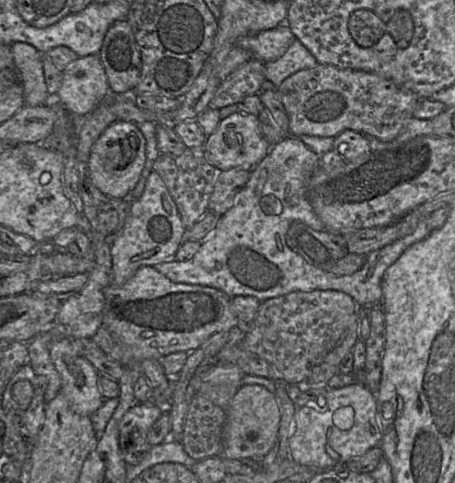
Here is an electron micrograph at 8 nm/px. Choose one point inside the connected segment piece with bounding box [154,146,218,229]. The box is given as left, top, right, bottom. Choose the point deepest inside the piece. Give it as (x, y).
(190, 178)

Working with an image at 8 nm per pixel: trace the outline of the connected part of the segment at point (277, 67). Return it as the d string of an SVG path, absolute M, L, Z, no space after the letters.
M295 39L281 57L265 64L265 78L278 88L289 76L317 65L318 62L310 51Z

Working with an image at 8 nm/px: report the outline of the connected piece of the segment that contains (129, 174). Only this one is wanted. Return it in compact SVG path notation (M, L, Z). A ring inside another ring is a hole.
M124 120L112 123L91 150L90 178L94 185L109 197L127 198L144 170L146 145L146 138L137 124Z

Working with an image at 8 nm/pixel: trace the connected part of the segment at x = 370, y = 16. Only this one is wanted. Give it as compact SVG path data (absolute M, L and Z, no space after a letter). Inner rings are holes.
M360 9L350 15L348 30L358 46L369 48L384 34L386 25L374 12Z

